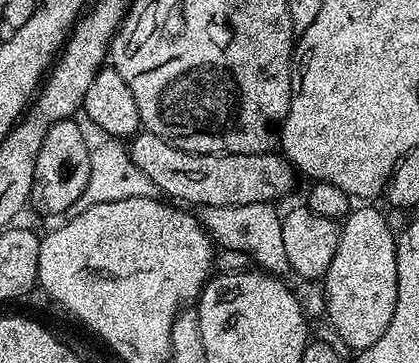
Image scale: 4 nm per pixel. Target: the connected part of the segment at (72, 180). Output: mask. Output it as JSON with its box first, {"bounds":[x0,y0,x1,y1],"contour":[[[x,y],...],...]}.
{"bounds":[29,120,91,216],"contour":[[[77,120],[61,121],[56,123],[44,135],[44,143],[40,146],[40,155],[36,155],[36,171],[32,179],[32,191],[29,204],[34,205],[38,213],[47,213],[48,216],[65,215],[68,207],[80,199],[84,187],[88,187],[88,171],[90,170],[91,142],[86,142],[82,129]]]}

